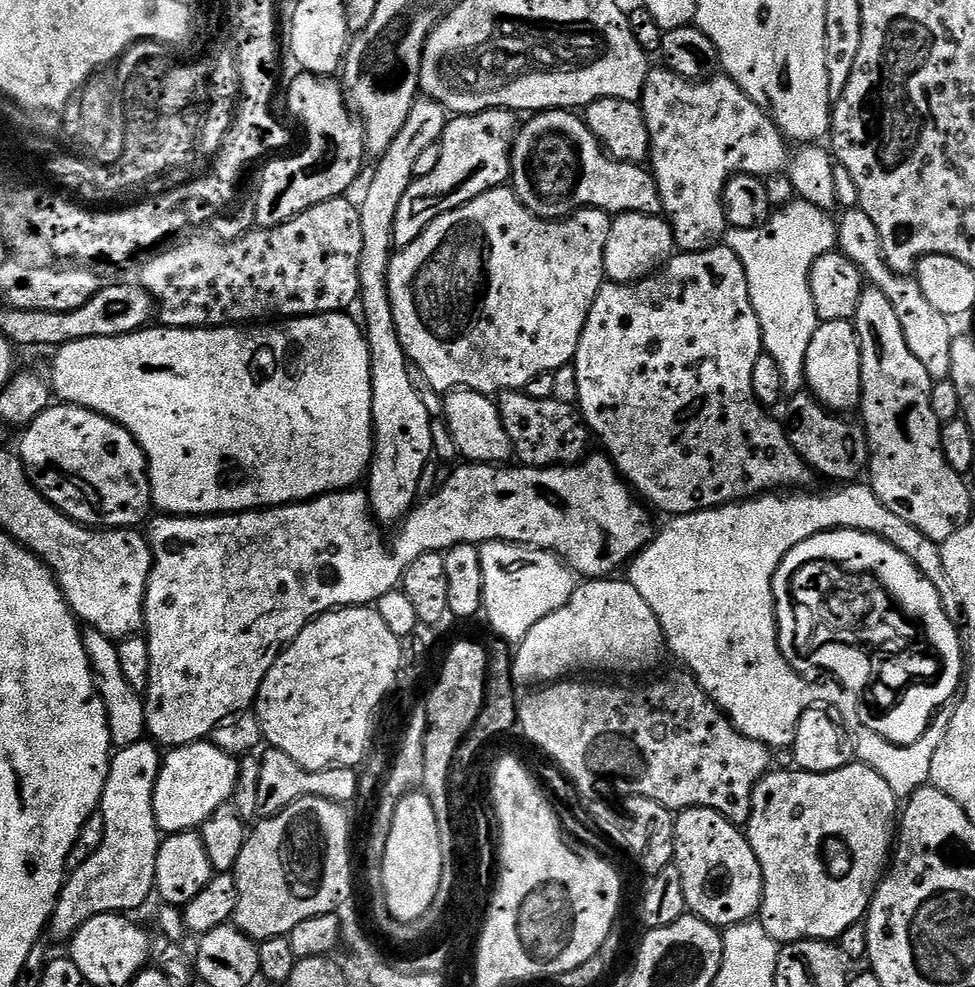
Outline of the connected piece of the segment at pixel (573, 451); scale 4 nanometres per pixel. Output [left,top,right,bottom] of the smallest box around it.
[498,390,590,468]

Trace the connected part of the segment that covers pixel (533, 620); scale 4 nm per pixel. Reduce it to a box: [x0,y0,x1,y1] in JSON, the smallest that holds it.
[479,540,574,642]

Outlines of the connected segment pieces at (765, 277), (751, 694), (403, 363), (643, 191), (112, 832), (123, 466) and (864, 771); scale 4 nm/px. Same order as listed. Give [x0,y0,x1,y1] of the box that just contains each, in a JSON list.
[[726,198,837,384],[626,482,957,749],[358,99,449,525],[510,108,660,220],[50,738,162,941],[18,403,153,530],[746,762,898,946]]

